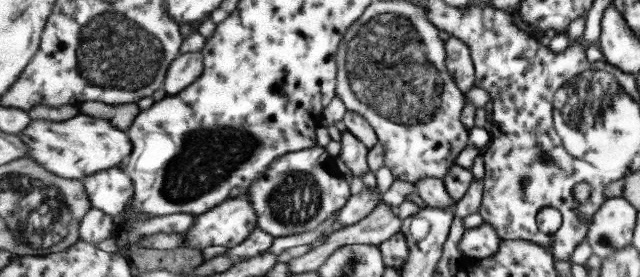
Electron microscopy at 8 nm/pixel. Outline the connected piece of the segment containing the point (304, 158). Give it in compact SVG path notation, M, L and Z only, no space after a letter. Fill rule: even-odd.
M317 145L283 155L267 171L267 176L251 183L251 188L244 194L251 197L251 203L255 205L259 228L275 238L293 236L315 230L321 222L348 205L351 198L348 177L349 173L338 157Z

